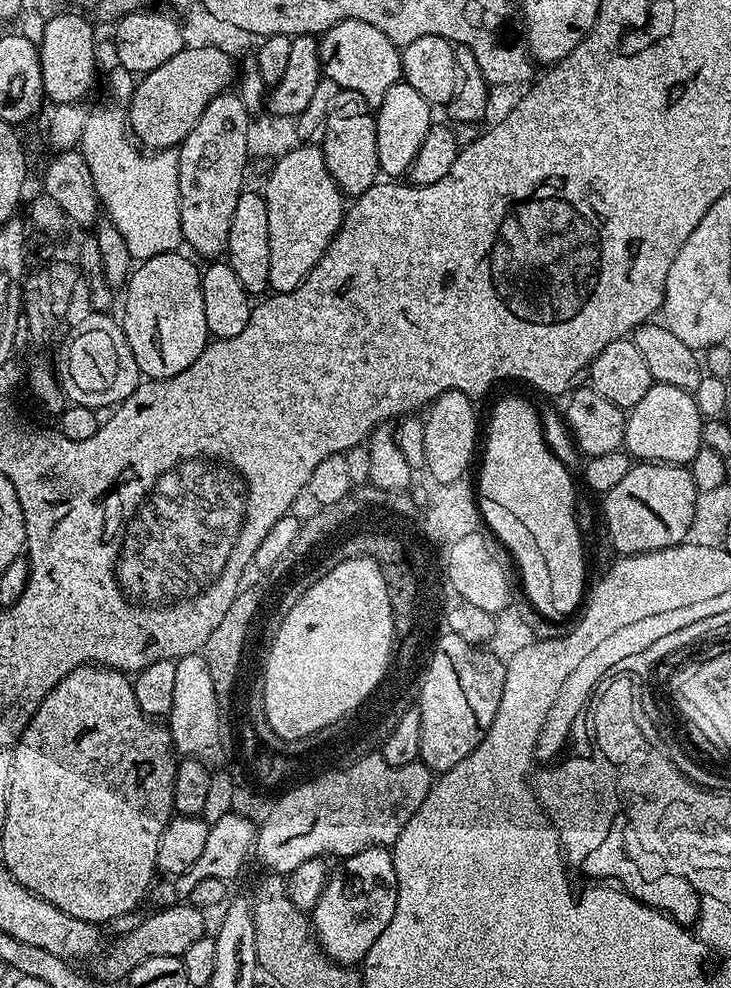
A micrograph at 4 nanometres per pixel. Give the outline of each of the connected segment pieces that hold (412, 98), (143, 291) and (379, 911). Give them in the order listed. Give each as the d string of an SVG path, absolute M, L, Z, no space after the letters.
M403 82L390 86L390 90L386 90L386 94L380 97L374 115L376 117L378 162L381 173L385 177L400 178L409 171L419 148L423 145L423 140L434 123L432 112L434 112L433 105L429 104L426 98L422 98L422 94L414 90L414 86Z
M183 251L167 252L166 254L158 254L149 260L141 260L133 267L131 276L128 277L126 291L124 296L124 318L122 317L122 327L124 329L125 340L130 344L133 350L134 358L137 359L141 373L150 380L165 380L174 374L182 374L182 370L186 370L186 366L190 366L190 362L194 362L194 358L198 358L198 354L202 354L202 350L208 343L210 337L208 335L208 327L206 326L206 309L202 306L202 282L200 281L202 272L198 267L197 261L191 255L183 256Z
M367 848L353 856L343 857L337 864L340 865L331 869L321 896L310 911L310 923L316 941L329 960L345 966L356 966L363 961L370 946L378 942L378 934L390 926L390 918L394 918L394 906L398 902L398 878L394 874L392 853L388 848Z

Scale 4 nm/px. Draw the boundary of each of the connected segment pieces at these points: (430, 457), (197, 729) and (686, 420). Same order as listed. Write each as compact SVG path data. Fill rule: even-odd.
M450 390L443 392L436 400L433 400L426 409L424 416L424 437L426 438L426 472L433 475L441 482L450 483L453 476L460 475L465 468L472 468L474 460L472 455L478 452L478 436L476 440L476 408L473 397L467 396L464 392Z
M200 652L184 656L176 661L174 670L174 706L166 718L166 727L172 735L172 747L181 757L209 761L209 753L216 752L217 725L216 719L222 715L222 706L218 694L214 694L214 678L210 678L210 666Z
M653 382L627 417L624 448L637 461L688 466L704 443L705 418L700 415L696 397L678 386Z

